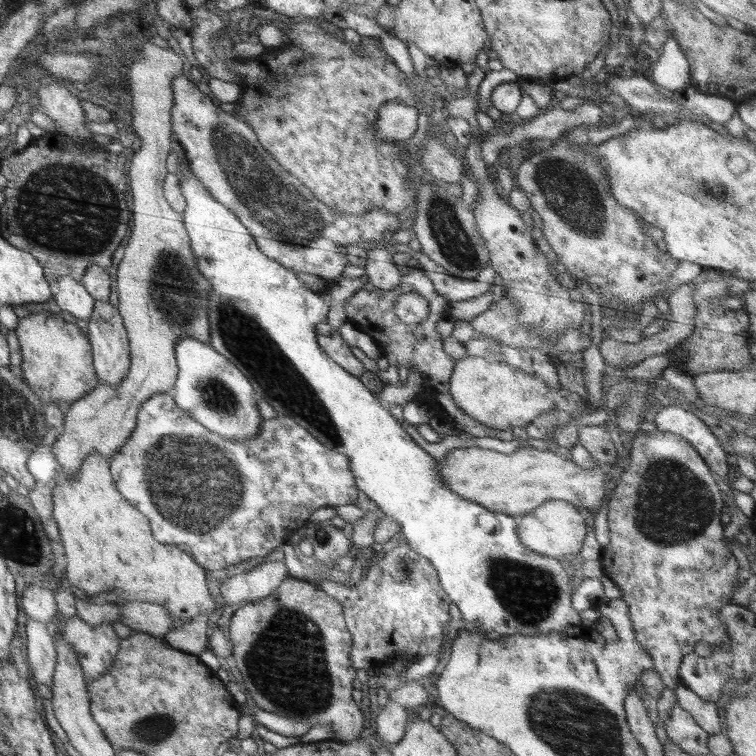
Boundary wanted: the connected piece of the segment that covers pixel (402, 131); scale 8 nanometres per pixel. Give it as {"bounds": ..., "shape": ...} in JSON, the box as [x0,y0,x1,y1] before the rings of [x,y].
{"bounds":[375,100,419,142],"shape":[[[397,100],[387,102],[379,110],[375,133],[383,141],[406,142],[418,130],[419,106],[408,106]]]}

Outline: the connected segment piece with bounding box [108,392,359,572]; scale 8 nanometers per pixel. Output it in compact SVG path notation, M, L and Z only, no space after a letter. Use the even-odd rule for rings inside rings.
M171 392L160 393L150 397L140 407L133 435L130 435L130 438L124 444L125 446L108 460L109 469L112 471L117 489L134 509L148 518L152 536L158 542L170 545L187 544L190 546L190 554L192 554L193 559L200 566L203 566L206 572L224 569L226 566L232 566L232 564L240 564L240 562L244 562L248 558L254 558L254 556L266 557L273 550L279 550L284 542L289 542L290 537L301 527L306 527L307 523L310 522L308 518L314 511L322 507L348 506L348 504L355 504L358 499L359 488L355 485L354 475L349 469L349 458L345 454L326 448L313 435L310 435L306 430L302 430L302 426L298 426L296 422L292 422L290 418L284 418L284 416L274 418L274 420L266 418L262 420L262 430L258 432L258 436L254 436L250 440L244 440L244 442L236 442L236 440L232 442L232 440L226 440L218 434L208 432L202 424L198 424L194 418L188 416L186 411L182 411L176 405ZM206 444L214 446L216 450L206 450Z

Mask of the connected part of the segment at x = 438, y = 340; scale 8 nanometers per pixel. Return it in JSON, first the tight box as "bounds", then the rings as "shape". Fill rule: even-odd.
{"bounds":[344,267,456,423],"shape":[[[416,267],[402,273],[402,282],[394,290],[380,290],[378,288],[375,291],[366,291],[362,287],[360,290],[356,290],[344,305],[348,321],[356,326],[360,332],[366,332],[374,342],[378,343],[382,349],[382,357],[387,358],[390,366],[397,369],[404,366],[410,373],[412,372],[411,368],[414,368],[414,371],[420,374],[421,389],[414,401],[434,409],[434,413],[438,414],[440,422],[443,423],[449,423],[449,421],[445,413],[441,413],[437,397],[444,393],[452,399],[450,392],[448,392],[448,381],[450,381],[450,376],[452,376],[454,366],[456,366],[456,360],[450,358],[442,348],[444,338],[436,332],[438,322],[442,319],[449,319],[444,312],[447,304],[446,300],[435,291],[432,281],[424,274],[423,269]],[[407,292],[420,292],[427,297],[429,302],[427,318],[417,325],[410,326],[402,322],[402,319],[399,319],[398,315],[395,314],[394,303],[401,294]]]}

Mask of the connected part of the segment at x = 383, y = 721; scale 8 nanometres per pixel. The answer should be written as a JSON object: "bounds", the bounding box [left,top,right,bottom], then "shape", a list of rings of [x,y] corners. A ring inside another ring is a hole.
{"bounds":[376,699,408,745],"shape":[[[385,699],[384,707],[376,717],[376,731],[390,745],[395,745],[405,733],[408,726],[408,706]]]}

